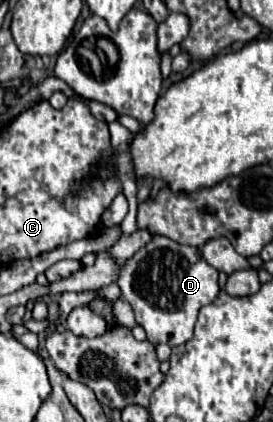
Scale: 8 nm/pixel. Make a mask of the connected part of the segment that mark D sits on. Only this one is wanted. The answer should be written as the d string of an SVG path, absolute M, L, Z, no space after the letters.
M155 237L123 265L117 285L133 307L137 323L147 331L147 341L177 347L193 337L199 309L217 299L217 275L219 271L207 265L197 247L181 245L167 237Z

